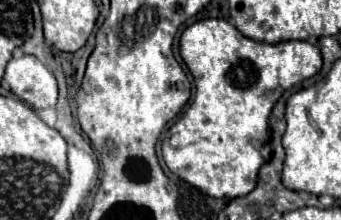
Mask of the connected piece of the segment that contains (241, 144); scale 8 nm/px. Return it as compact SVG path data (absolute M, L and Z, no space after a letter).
M206 18L190 24L182 32L180 56L196 82L196 96L190 108L180 116L176 124L170 126L162 140L164 162L178 178L212 198L246 196L254 190L258 170L264 162L260 156L260 148L266 142L268 116L276 100L280 98L278 94L314 76L322 68L320 50L306 40L286 40L276 44L258 42L242 36L236 26L225 18Z

